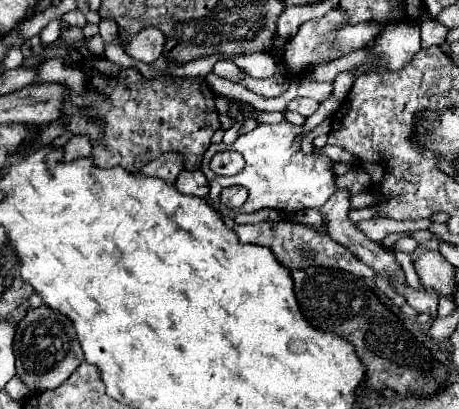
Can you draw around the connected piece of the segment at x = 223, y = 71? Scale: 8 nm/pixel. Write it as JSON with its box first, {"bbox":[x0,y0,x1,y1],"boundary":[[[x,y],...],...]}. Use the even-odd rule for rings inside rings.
{"bbox":[212,61,250,83],"boundary":[[[218,61],[218,63],[214,65],[212,73],[216,73],[218,77],[228,79],[228,81],[232,81],[232,83],[244,83],[244,81],[250,77],[244,69],[240,69],[240,67],[234,65],[232,61]]]}

